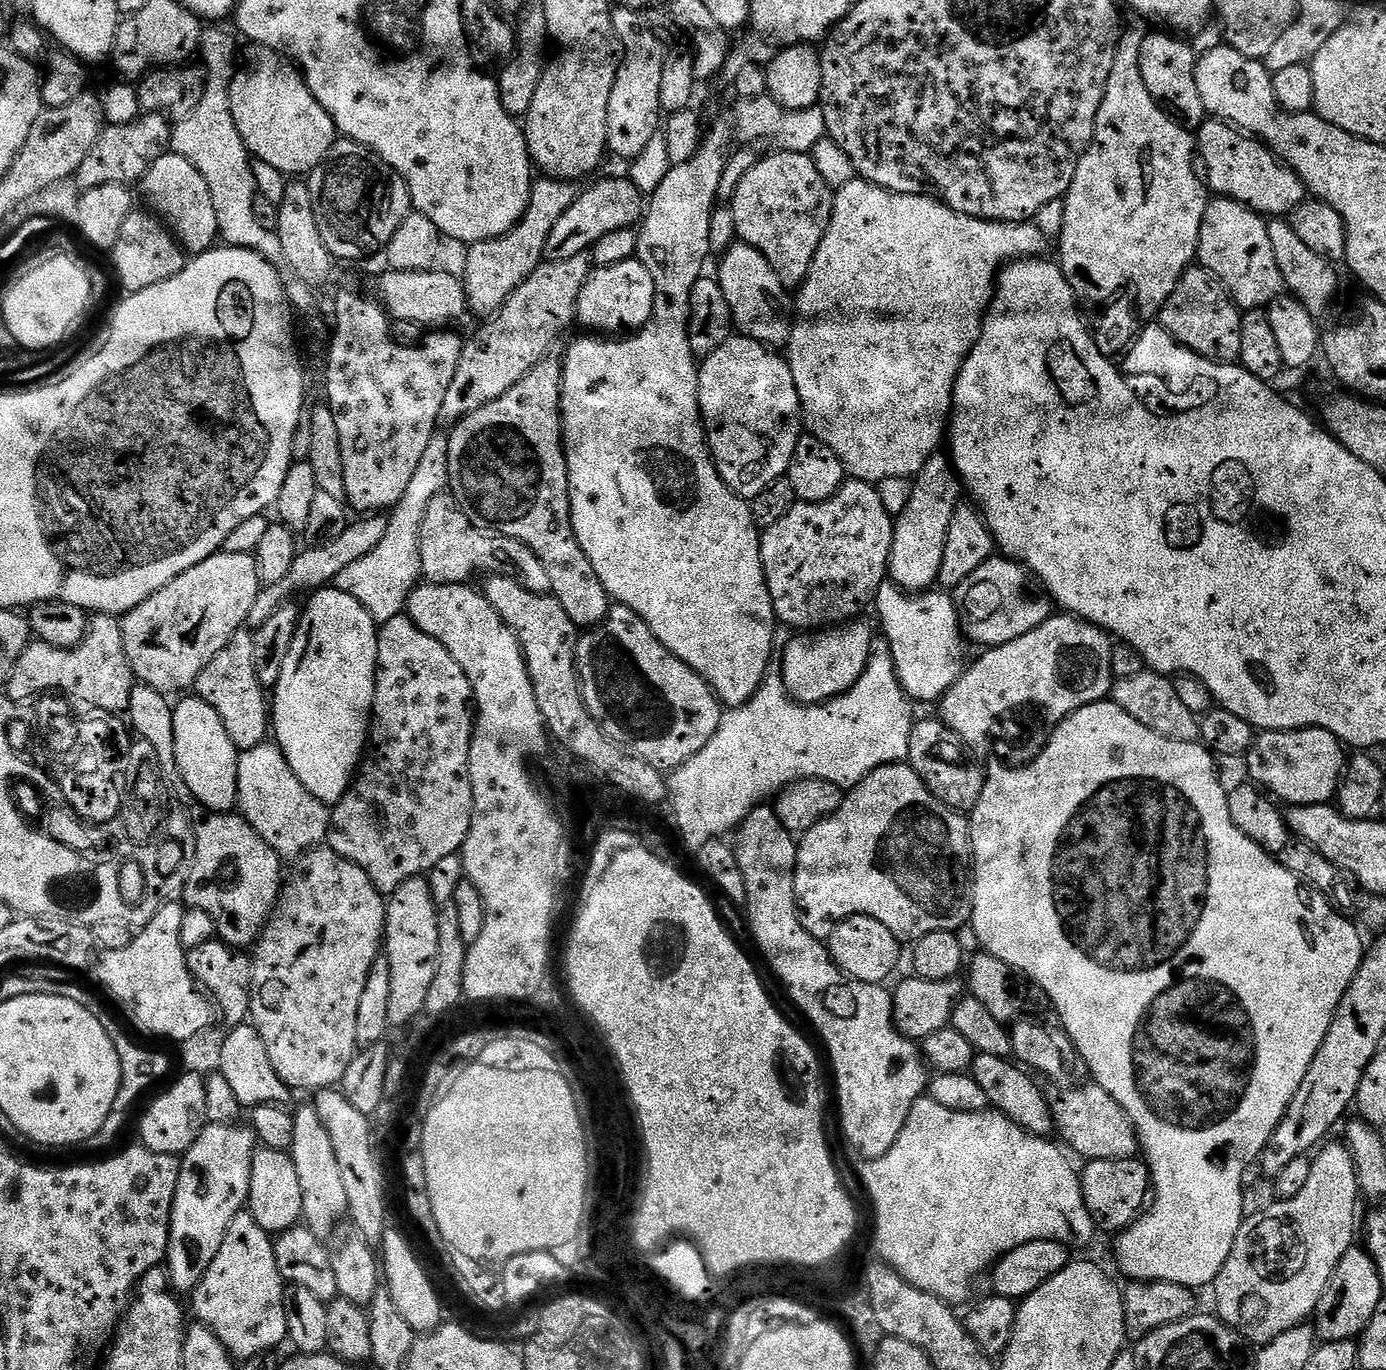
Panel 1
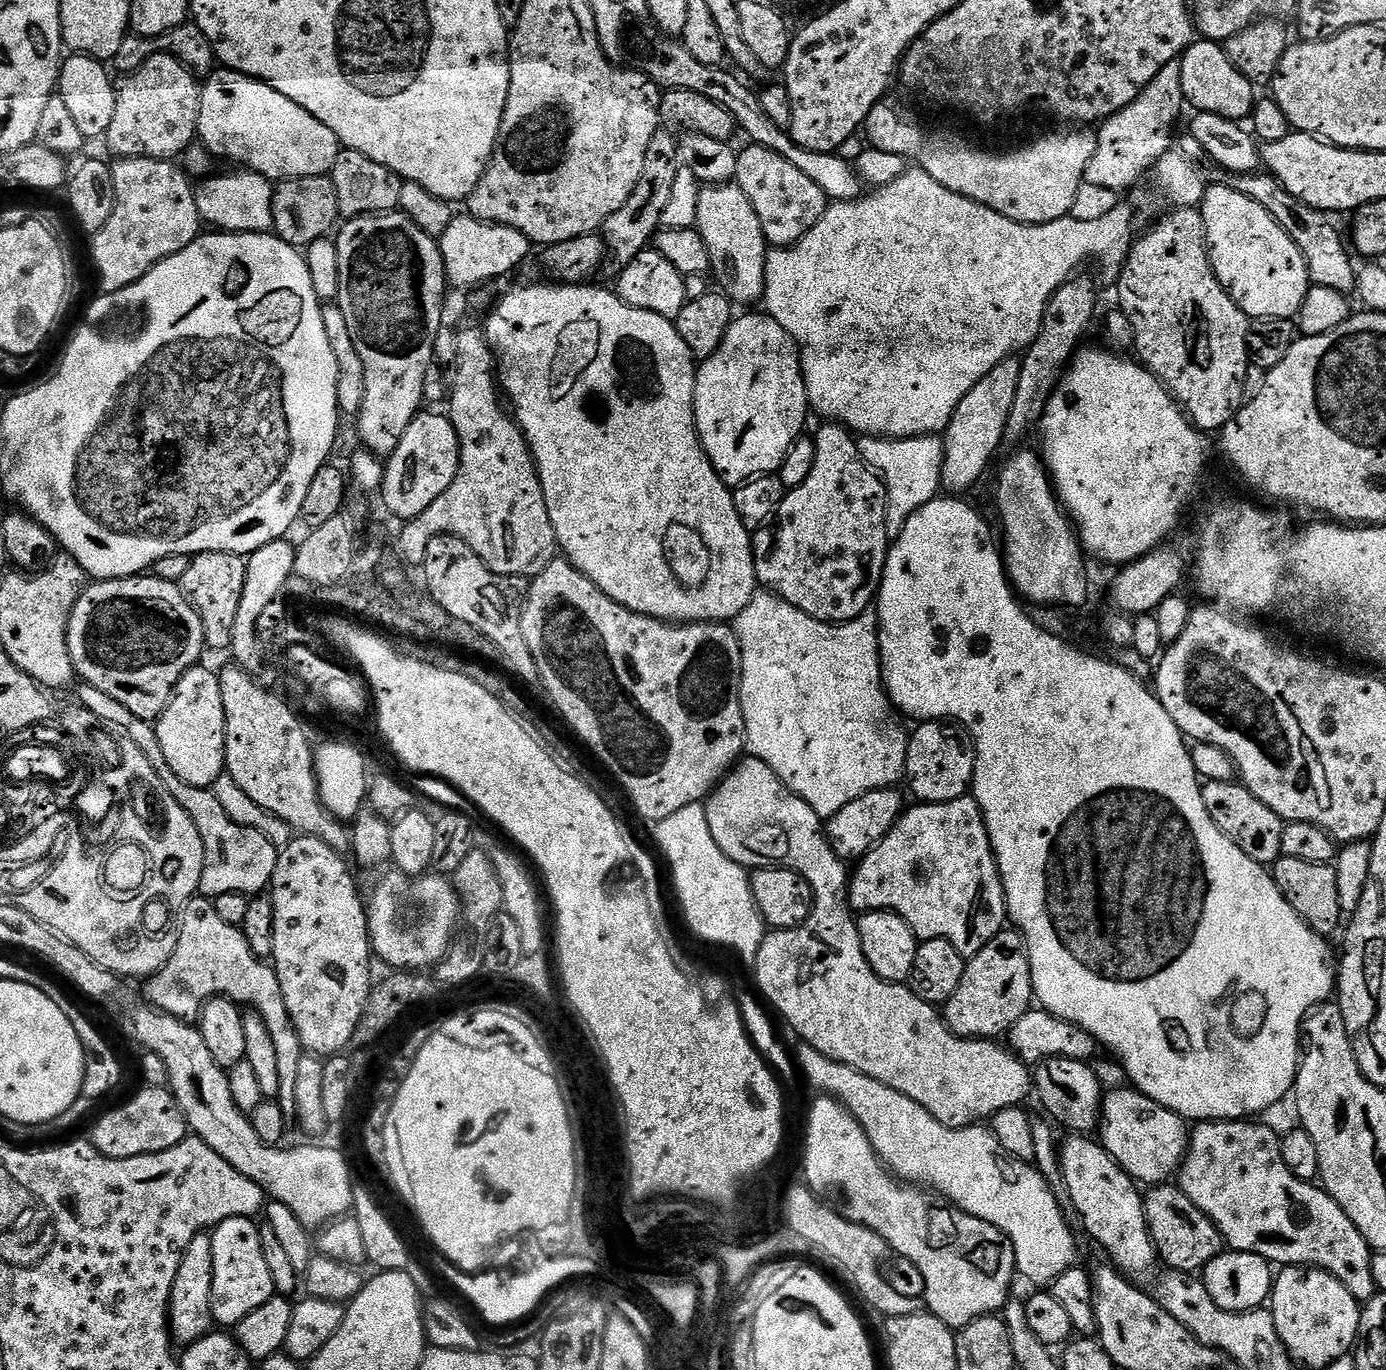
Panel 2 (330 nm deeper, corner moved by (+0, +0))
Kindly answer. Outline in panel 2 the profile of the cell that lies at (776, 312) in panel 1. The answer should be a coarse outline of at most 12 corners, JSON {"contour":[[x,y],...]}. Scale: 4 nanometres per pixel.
{"contour":[[735,182],[699,189],[695,229],[733,305],[764,295],[770,245]]}

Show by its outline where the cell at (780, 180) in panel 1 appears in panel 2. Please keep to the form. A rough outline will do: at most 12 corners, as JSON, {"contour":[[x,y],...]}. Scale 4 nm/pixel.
{"contour":[[748,146],[734,180],[764,239],[792,247],[828,197],[798,166]]}

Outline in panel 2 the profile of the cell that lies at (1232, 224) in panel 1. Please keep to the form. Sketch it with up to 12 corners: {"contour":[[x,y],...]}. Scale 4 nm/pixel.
{"contour":[[1209,184],[1208,260],[1252,320],[1292,320],[1298,246],[1254,198]]}

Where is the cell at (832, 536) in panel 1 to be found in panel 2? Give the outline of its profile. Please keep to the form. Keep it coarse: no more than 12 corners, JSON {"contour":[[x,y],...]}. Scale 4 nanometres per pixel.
{"contour":[[835,422],[756,578],[827,624],[869,611],[890,547],[883,480]]}

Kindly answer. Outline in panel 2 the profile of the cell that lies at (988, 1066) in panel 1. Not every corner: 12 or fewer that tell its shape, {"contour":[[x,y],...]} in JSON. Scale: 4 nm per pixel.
{"contour":[[1084,1134],[1059,1145],[1068,1200],[1121,1273],[1158,1264],[1137,1181]]}

